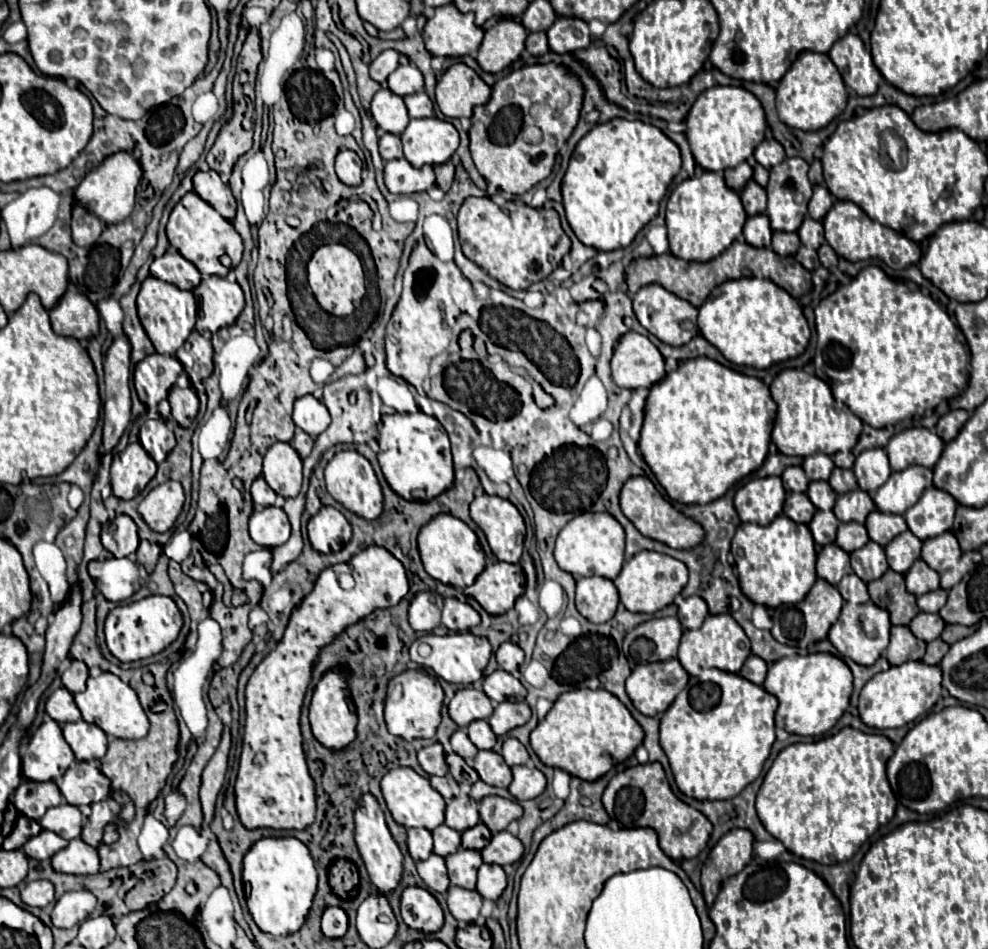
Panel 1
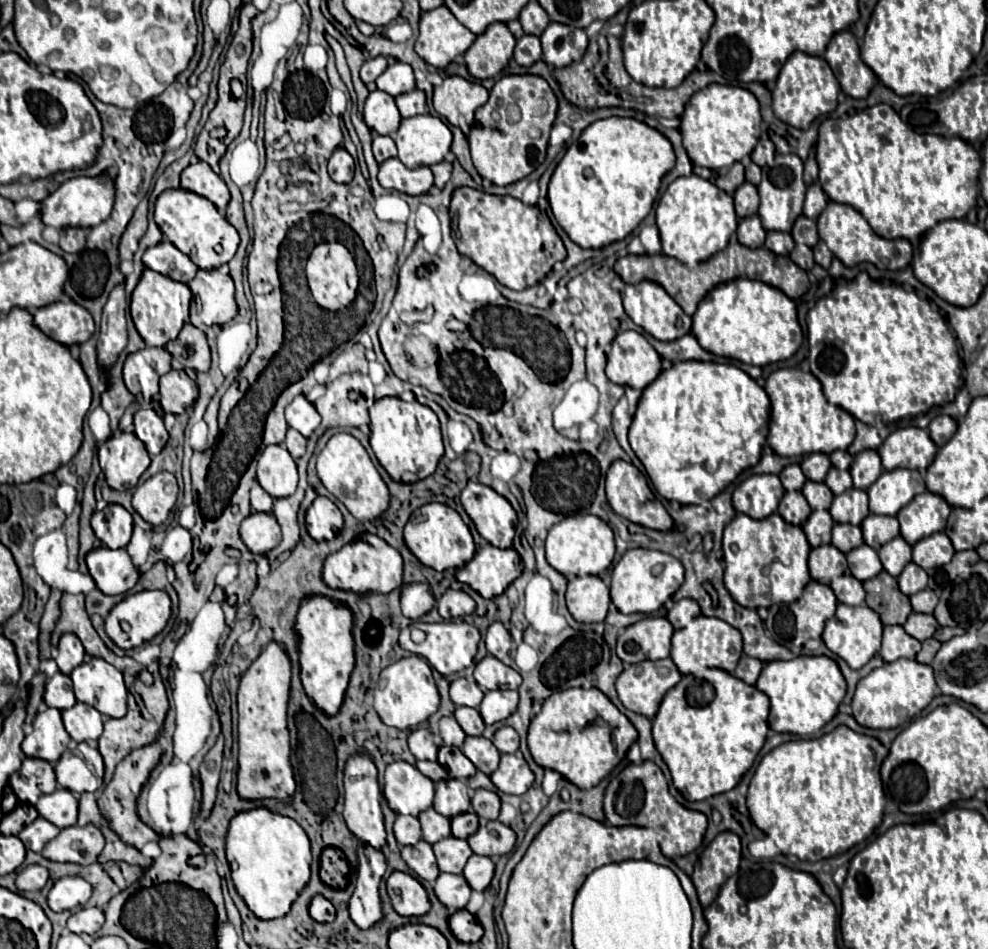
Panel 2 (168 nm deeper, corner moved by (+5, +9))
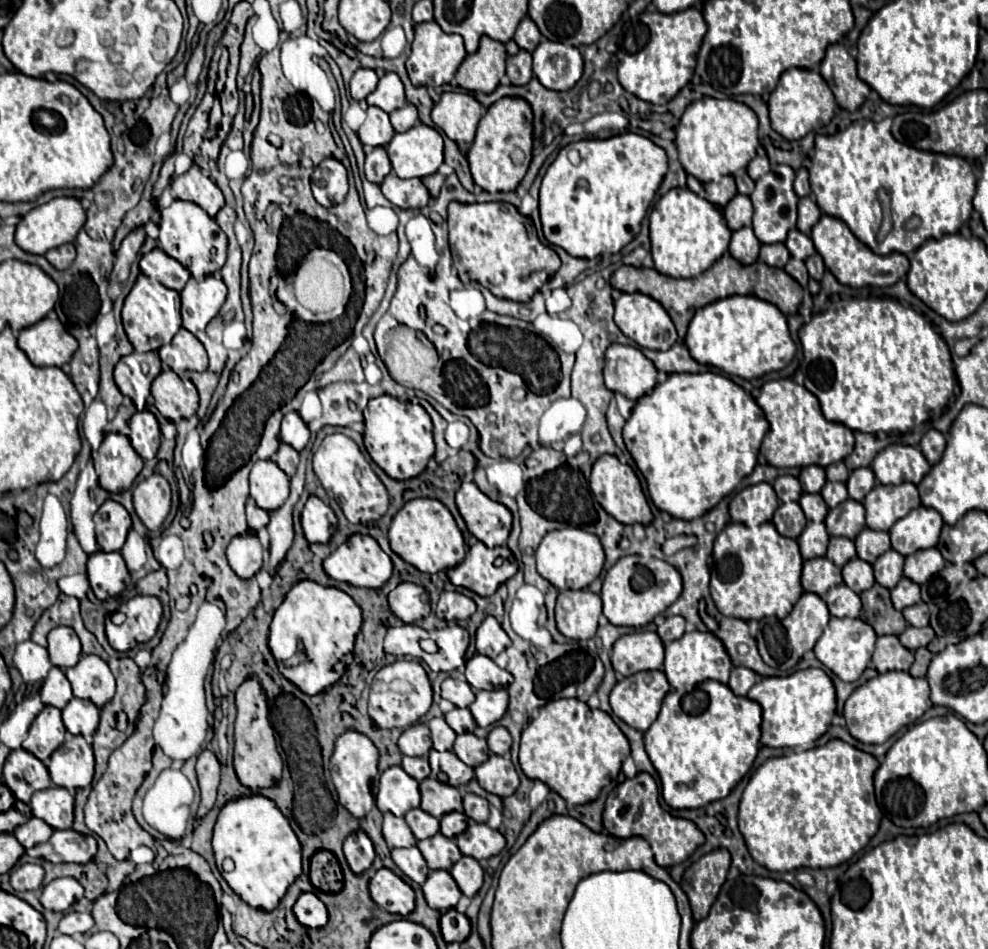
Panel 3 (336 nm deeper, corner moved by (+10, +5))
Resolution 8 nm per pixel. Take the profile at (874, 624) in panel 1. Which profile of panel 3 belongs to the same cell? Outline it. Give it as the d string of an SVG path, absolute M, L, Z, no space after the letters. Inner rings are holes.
M830 617L828 627L824 629L822 637L814 645L814 653L842 681L850 683L850 681L856 681L862 675L862 671L868 667L868 663L872 659L872 653L874 653L874 643L876 643L876 633L866 621L862 621L858 617L856 619Z

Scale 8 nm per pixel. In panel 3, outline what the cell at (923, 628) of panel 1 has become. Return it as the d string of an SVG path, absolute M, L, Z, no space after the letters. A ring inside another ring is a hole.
M908 625L906 631L900 633L898 639L906 649L916 651L918 647L926 647L934 639L934 631L930 627L912 627L912 625Z

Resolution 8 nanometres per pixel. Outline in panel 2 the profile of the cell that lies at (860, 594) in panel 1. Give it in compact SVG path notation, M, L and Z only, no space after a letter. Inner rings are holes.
M849 573L837 577L837 581L831 583L831 589L833 589L839 603L855 607L855 605L861 605L865 601L865 589L863 589L861 581L857 581Z

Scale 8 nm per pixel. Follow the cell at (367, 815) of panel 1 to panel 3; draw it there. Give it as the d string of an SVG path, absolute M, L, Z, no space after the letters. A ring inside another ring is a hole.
M358 731L342 733L336 741L336 749L330 759L330 775L332 775L332 783L336 787L336 793L338 793L338 801L356 819L364 819L374 805L370 777L376 773L378 773L378 749L374 747L374 743Z

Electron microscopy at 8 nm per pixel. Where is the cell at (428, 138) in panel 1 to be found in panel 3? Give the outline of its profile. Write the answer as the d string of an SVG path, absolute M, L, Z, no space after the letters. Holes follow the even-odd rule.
M416 123L404 133L396 133L386 145L392 169L402 179L426 177L438 171L444 161L442 135L424 123Z

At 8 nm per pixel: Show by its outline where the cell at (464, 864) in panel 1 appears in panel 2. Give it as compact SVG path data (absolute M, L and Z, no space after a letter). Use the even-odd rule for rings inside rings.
M447 837L433 843L433 853L437 859L439 871L457 873L457 875L463 873L467 859L473 855L473 851L469 849L469 843L465 839L455 839L455 837Z

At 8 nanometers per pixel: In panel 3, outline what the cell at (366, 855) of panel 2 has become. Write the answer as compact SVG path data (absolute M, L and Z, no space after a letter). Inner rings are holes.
M358 831L354 835L350 835L346 841L344 841L344 855L346 855L346 861L350 865L350 869L360 875L364 871L368 871L374 863L374 845L372 841L368 839L366 833Z

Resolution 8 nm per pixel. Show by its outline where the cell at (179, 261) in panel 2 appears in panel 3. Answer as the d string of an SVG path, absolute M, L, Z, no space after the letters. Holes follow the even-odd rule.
M152 249L150 253L142 255L140 271L152 279L158 279L164 287L174 291L182 291L186 281L190 279L190 271L182 263L166 255L162 249Z

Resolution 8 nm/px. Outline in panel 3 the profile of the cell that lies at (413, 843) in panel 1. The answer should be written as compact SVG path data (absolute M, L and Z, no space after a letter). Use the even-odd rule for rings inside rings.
M384 813L382 833L384 833L384 839L386 839L390 849L412 847L416 843L416 837L412 837L412 831L408 829L408 823L400 817L394 817L392 813Z

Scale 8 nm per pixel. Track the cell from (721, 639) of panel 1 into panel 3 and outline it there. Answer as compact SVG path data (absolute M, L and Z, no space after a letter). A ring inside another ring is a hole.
M686 631L680 639L666 645L666 659L664 659L664 673L672 689L688 689L688 685L698 685L706 679L716 679L720 683L728 683L732 669L732 661L724 643L710 631Z

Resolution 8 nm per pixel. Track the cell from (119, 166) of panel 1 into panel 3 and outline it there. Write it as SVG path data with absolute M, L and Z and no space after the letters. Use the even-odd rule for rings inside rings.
M54 197L48 203L38 205L30 213L26 213L26 217L20 219L14 239L24 251L44 255L48 249L54 249L54 247L64 245L64 243L72 243L76 239L76 233L84 227L84 217L86 217L86 213L84 213L84 207L80 205L80 199Z

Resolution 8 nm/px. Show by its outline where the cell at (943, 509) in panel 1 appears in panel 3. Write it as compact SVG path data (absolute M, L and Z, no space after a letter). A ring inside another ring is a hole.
M920 505L896 521L896 525L888 531L892 537L892 549L906 557L918 549L934 547L938 543L942 525L944 521L936 509Z

